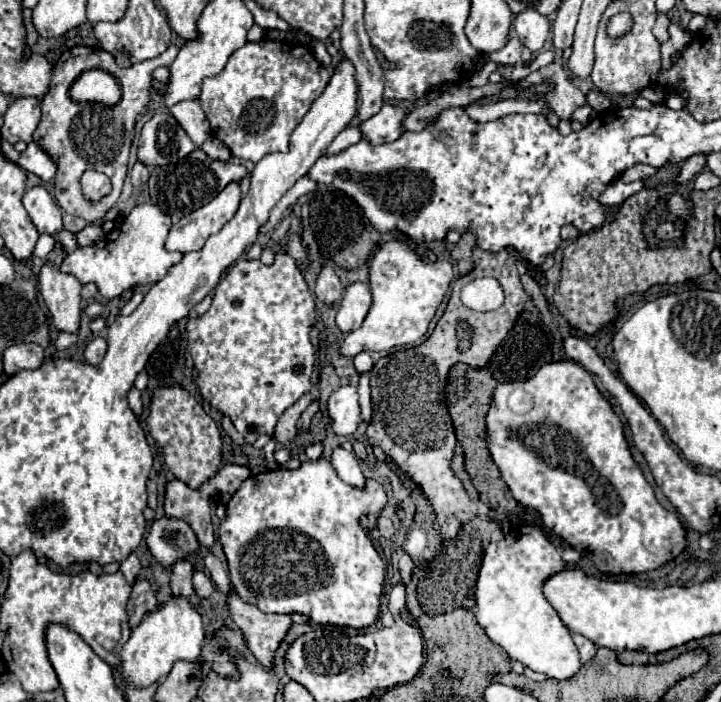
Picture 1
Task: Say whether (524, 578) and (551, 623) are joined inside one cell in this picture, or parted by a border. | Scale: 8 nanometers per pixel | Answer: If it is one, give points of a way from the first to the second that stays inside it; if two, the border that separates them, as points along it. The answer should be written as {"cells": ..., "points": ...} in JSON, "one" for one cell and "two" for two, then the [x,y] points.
{"cells":"one","points":[[538,603]]}

